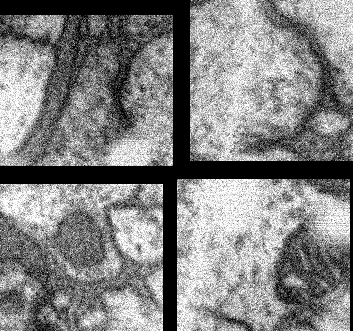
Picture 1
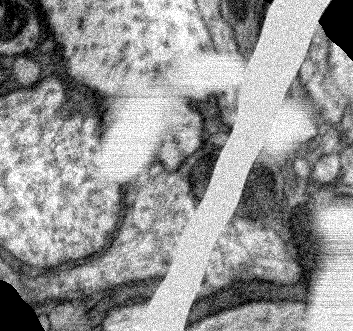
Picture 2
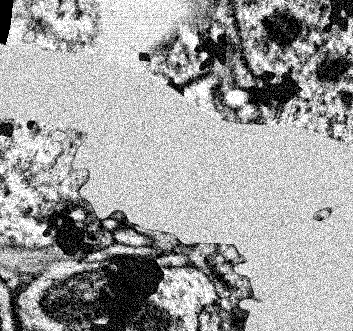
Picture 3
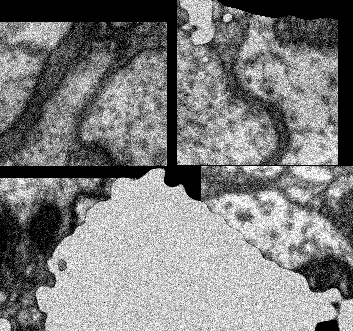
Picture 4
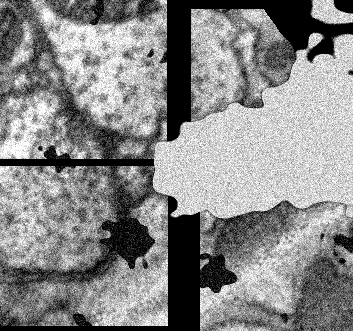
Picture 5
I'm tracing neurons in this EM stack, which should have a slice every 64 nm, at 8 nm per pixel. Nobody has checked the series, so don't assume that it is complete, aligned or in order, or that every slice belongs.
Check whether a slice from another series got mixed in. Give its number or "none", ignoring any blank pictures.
3

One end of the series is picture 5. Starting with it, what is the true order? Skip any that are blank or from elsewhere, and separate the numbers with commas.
5, 2, 1, 4

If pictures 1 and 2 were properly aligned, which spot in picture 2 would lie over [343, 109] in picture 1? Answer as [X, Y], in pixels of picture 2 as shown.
[14, 72]

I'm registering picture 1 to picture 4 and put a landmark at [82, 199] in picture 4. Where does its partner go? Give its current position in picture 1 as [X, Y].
[110, 213]

